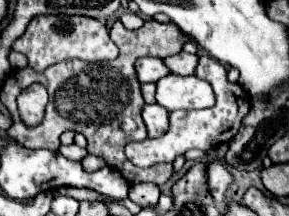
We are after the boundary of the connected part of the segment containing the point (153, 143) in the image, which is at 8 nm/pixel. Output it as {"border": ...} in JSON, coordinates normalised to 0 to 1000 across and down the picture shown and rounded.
{"border":[[[692,264],[678,347],[734,384],[734,412],[747,431],[747,486],[727,505],[692,505],[692,514],[595,514],[588,523],[588,606],[540,644],[512,634],[484,662],[443,662],[436,727],[471,773],[526,773],[533,755],[602,745],[616,718],[644,708],[651,690],[706,690],[713,699],[713,690],[740,690],[761,662],[789,662],[824,616],[837,551],[865,514],[865,449],[824,384],[796,384],[782,338],[789,338],[782,310],[768,292],[754,292],[747,273]]]}

